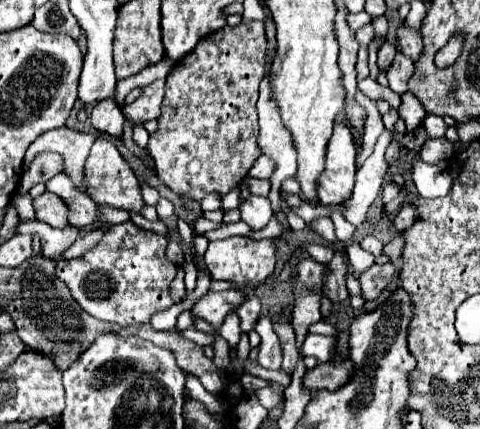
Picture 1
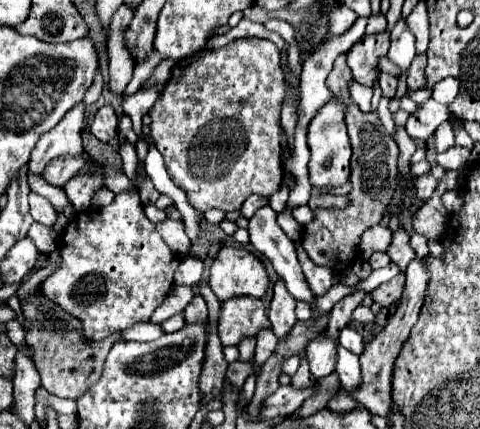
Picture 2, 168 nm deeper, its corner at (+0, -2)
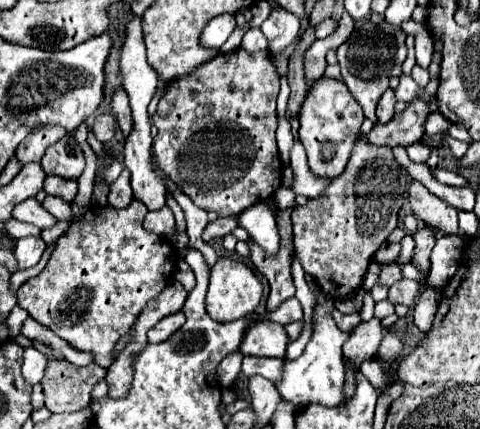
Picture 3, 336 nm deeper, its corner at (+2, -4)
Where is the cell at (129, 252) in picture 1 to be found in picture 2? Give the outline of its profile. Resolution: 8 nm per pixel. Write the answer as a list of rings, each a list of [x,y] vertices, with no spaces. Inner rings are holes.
[[[123,139],[119,153],[123,157],[123,171],[133,181],[135,193],[119,193],[109,207],[91,207],[85,213],[77,213],[73,217],[77,221],[67,225],[61,237],[61,269],[49,275],[41,285],[51,301],[83,321],[85,335],[93,341],[133,327],[139,321],[149,321],[171,289],[173,273],[179,265],[173,251],[143,213],[135,185],[137,153],[133,143]]]

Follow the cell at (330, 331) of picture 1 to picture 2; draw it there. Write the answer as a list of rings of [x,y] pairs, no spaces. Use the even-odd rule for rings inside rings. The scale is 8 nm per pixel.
[[[347,326],[340,332],[338,342],[357,355],[361,355],[364,351],[365,344],[363,344],[362,335],[351,327]]]

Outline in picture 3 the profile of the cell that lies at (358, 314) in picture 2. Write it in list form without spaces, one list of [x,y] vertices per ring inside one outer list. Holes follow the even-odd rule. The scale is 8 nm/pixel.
[[[333,309],[331,311],[331,317],[335,319],[335,323],[337,323],[337,327],[343,331],[343,333],[349,333],[359,321],[361,321],[361,317],[359,317],[359,313],[353,313],[353,315],[343,315],[343,313],[339,313],[337,309]]]

